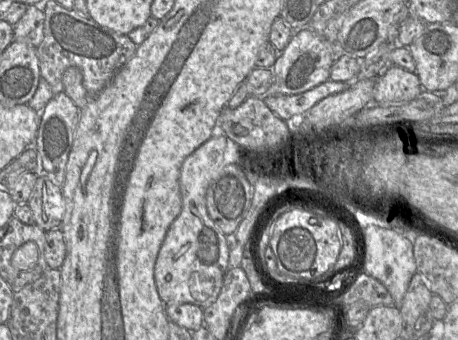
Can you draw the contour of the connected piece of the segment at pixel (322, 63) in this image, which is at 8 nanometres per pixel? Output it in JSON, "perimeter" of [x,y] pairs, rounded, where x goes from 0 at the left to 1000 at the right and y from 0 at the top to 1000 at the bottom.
{"perimeter":[[[662,82],[635,109],[624,141],[607,159],[594,197],[598,241],[579,279],[640,279],[677,265],[718,232],[727,185],[721,126],[677,82]]]}

